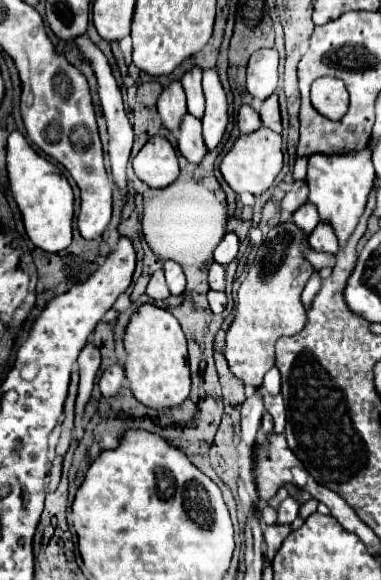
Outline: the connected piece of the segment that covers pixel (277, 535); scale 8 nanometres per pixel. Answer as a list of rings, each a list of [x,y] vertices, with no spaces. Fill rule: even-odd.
[[[273,525],[267,526],[264,531],[264,541],[266,544],[266,559],[272,559],[284,541],[291,533],[291,525]]]

